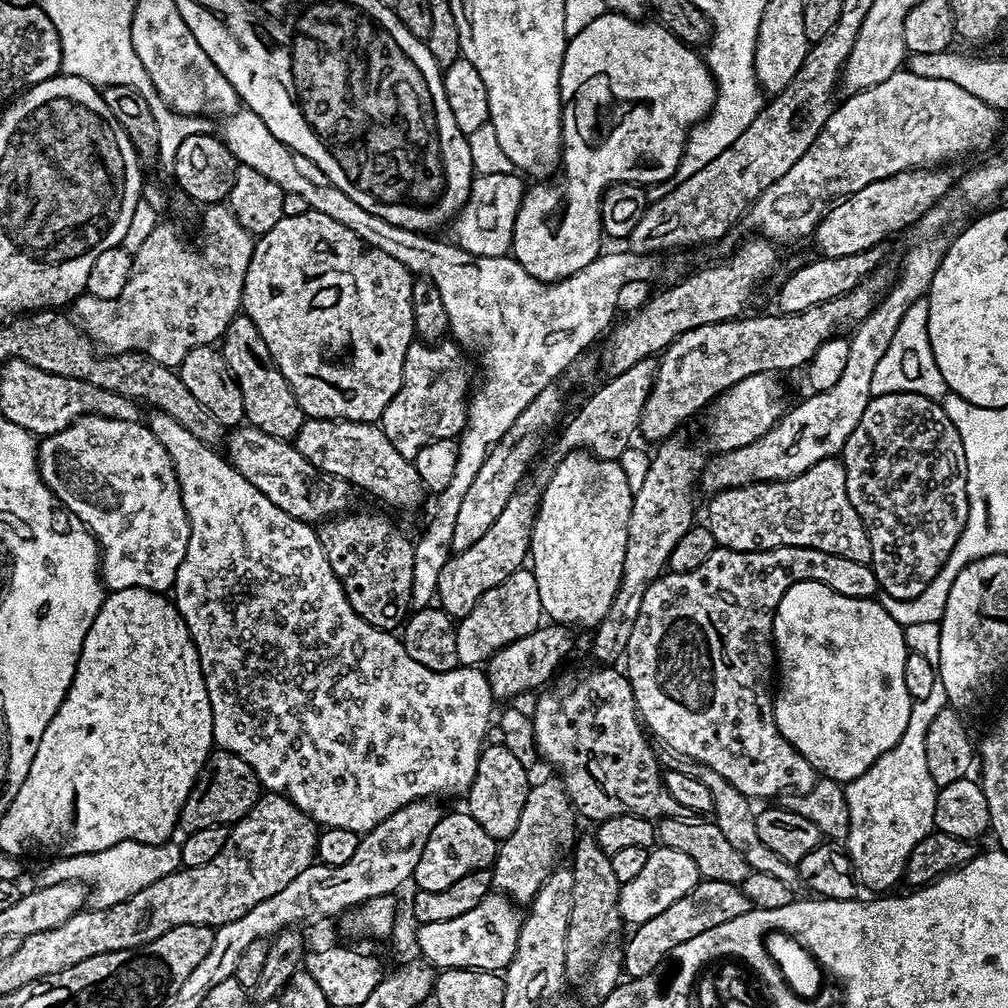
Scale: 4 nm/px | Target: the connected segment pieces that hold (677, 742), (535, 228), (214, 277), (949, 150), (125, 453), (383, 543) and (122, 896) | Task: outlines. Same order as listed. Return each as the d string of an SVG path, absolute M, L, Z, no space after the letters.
M717 546L714 554L710 554L710 558L706 558L706 562L702 562L702 566L698 566L698 570L665 571L664 575L659 576L650 586L650 590L646 590L646 598L642 598L642 610L638 610L638 622L634 622L634 630L630 633L626 653L626 661L628 660L626 675L632 684L636 711L639 713L645 729L653 737L656 735L666 747L673 748L680 756L685 756L685 761L705 764L710 770L714 770L714 774L722 774L722 778L726 778L726 782L730 782L730 786L734 786L734 790L738 790L749 798L776 795L779 797L781 794L805 792L810 790L818 779L816 768L810 766L810 762L806 762L806 758L802 758L802 754L798 754L798 750L794 750L794 746L790 746L790 742L786 742L786 738L782 738L772 713L774 699L772 623L774 614L778 610L778 602L782 602L782 594L786 594L789 586L794 582L806 582L807 580L822 582L826 586L830 586L830 590L834 590L838 594L846 594L850 598L872 598L878 592L876 575L871 564L850 562L850 558L842 558L838 554L826 554L822 550L813 548L771 548L765 552L739 552Z
M605 10L601 16L594 18L586 30L574 34L569 39L564 57L562 58L562 74L560 75L560 125L562 134L560 142L562 145L562 173L561 180L553 179L551 182L536 182L536 184L525 191L522 198L522 206L518 210L518 218L514 222L514 238L512 239L511 255L515 256L516 261L530 274L539 280L554 281L561 280L567 276L578 274L582 266L590 266L597 256L601 255L600 240L600 199L602 194L611 184L638 184L649 186L648 184L660 184L663 180L672 180L675 177L680 159L684 153L684 147L688 141L688 133L692 131L695 124L700 123L705 116L711 112L716 101L716 80L709 70L705 57L700 56L695 47L689 46L683 40L677 38L673 32L666 30L660 24L649 22L647 19L636 19L624 16L622 13Z
M227 203L209 204L204 212L204 237L200 248L187 248L172 224L160 224L132 252L132 269L118 298L94 298L81 294L74 301L75 319L93 344L109 353L141 352L167 368L176 368L190 350L212 346L223 337L226 326L241 311L243 283L250 266L254 237L234 218Z
M907 70L890 74L886 82L870 86L861 92L853 92L841 99L833 107L826 126L814 138L810 150L774 182L753 202L746 213L746 224L753 228L753 233L763 239L783 246L787 240L800 240L803 236L811 237L816 225L833 204L846 196L852 196L862 186L890 178L899 172L908 172L911 168L944 166L947 160L956 160L959 156L968 156L975 148L980 148L1000 128L1001 113L991 108L986 102L974 98L969 91L962 90L953 82L945 79L922 78Z
M83 416L66 426L66 430L58 430L58 434L50 434L39 441L36 467L52 495L88 527L99 544L100 578L108 592L148 588L164 594L175 585L176 571L178 566L182 566L186 542L192 531L182 506L174 462L170 454L166 454L166 446L158 442L147 423Z
M354 512L329 518L319 525L326 558L340 579L350 606L362 619L376 628L399 629L412 607L413 541L408 541L386 517L376 512Z
M127 840L94 854L53 859L45 866L39 883L44 886L69 882L83 884L90 889L90 900L95 907L109 908L138 894L138 890L150 886L150 882L158 882L158 878L166 878L166 874L180 871L181 867L179 843L143 844Z

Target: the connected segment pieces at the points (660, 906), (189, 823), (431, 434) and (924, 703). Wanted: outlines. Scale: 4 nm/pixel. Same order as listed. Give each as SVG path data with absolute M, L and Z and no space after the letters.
M663 846L653 847L636 877L620 885L618 910L621 921L628 926L650 922L650 918L662 914L662 910L667 910L673 902L678 902L678 898L690 894L690 890L694 890L694 886L700 883L701 879L698 866L694 866L688 855Z
M214 750L206 758L190 794L180 811L181 833L194 830L207 830L209 826L231 826L256 805L262 795L260 780L250 770L250 766L238 758L238 754L230 754L223 750Z
M445 338L435 344L425 344L423 342L414 342L406 350L406 362L402 366L402 386L398 386L398 394L394 394L394 398L390 398L390 406L386 406L386 410L379 418L379 426L386 434L386 438L390 438L390 442L394 445L394 450L398 450L398 454L409 458L415 458L418 450L422 450L422 446L426 446L435 440L456 440L460 433L464 431L468 423L468 397L470 395L470 384L468 388L468 360L463 348L451 339Z
M937 678L929 696L913 701L907 728L899 742L886 754L880 755L858 778L845 785L844 794L850 813L850 826L844 839L844 848L855 867L857 883L863 889L866 887L874 890L876 892L873 893L876 894L891 891L891 887L903 879L905 862L914 846L935 829L934 807L937 806L939 788L927 769L925 740L930 723L934 722L935 715L947 707L947 704L946 688Z

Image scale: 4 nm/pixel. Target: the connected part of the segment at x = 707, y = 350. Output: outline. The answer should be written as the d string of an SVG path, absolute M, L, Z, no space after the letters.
M881 266L875 268L868 277L854 290L842 294L838 298L830 298L818 306L810 306L810 310L801 312L780 312L776 316L751 316L745 315L743 318L727 320L721 324L707 324L698 326L694 330L686 330L671 344L665 348L659 357L656 365L656 377L648 397L644 403L644 409L640 414L639 435L645 436L648 440L663 442L669 436L679 433L680 426L691 418L695 412L702 408L707 409L723 392L734 387L742 378L750 378L759 372L777 374L776 372L788 372L791 368L803 369L808 361L814 358L818 346L822 346L827 340L833 339L844 327L855 326L861 320L865 320L877 304L884 299L884 295L892 286L892 281L896 279L898 272L895 267Z

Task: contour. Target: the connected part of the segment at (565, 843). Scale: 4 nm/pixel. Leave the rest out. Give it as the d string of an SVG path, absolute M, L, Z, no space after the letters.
M559 779L533 783L526 794L526 806L522 806L522 815L514 834L499 841L496 850L496 863L492 865L492 887L517 906L527 906L538 894L546 878L557 867L560 855L567 853L578 839L576 832L577 813L574 811L564 785Z

